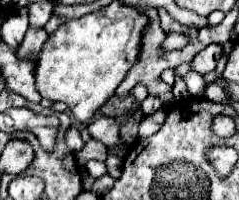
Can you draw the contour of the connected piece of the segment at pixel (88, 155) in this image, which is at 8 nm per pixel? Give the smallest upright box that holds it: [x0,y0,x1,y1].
[75,141,107,165]

